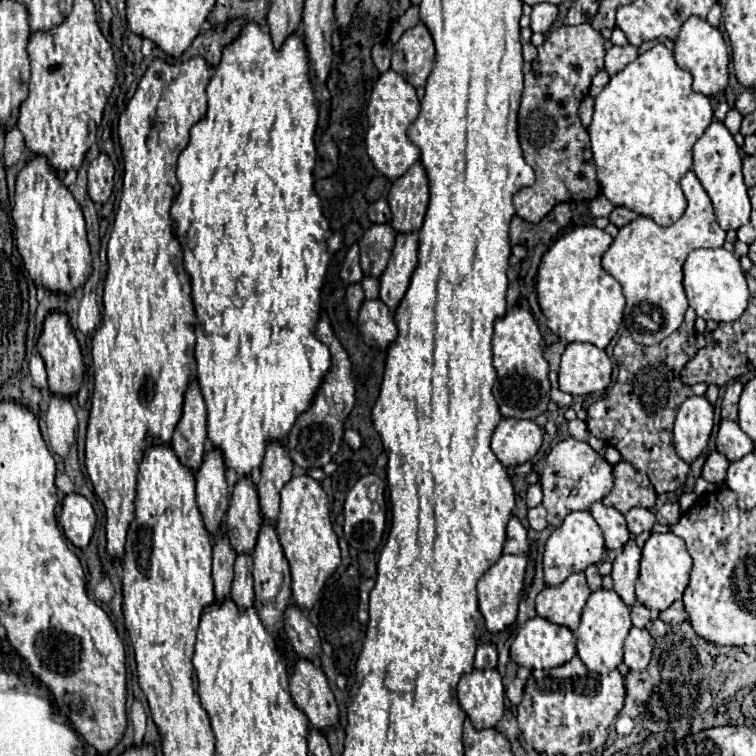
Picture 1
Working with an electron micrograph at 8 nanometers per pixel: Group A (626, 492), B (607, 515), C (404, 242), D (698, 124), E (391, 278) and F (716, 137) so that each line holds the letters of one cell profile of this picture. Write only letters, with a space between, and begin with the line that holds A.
A
B
C E
D
F

